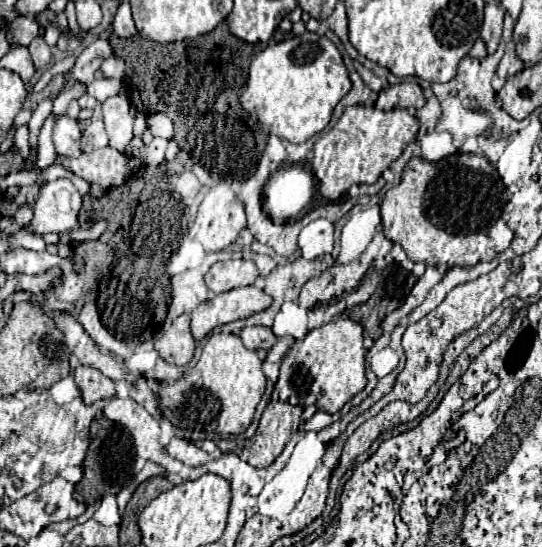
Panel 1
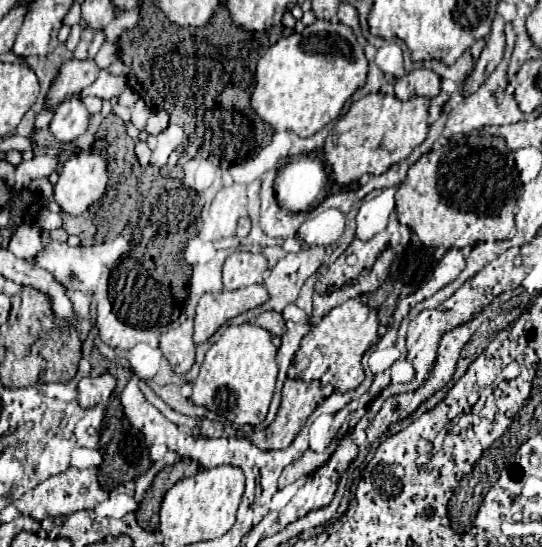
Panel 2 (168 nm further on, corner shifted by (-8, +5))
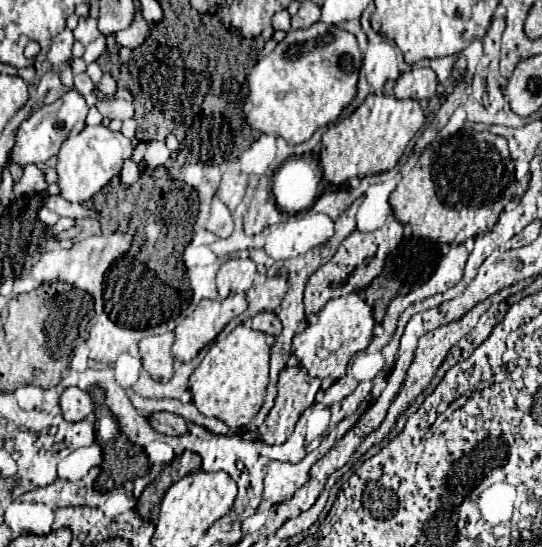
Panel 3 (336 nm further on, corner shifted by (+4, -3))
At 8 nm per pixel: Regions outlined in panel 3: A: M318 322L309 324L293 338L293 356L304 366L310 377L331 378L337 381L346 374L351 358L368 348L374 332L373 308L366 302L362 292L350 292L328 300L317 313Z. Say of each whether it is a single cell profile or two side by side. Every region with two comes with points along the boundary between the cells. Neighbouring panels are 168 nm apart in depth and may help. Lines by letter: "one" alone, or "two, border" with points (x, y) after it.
A: one

